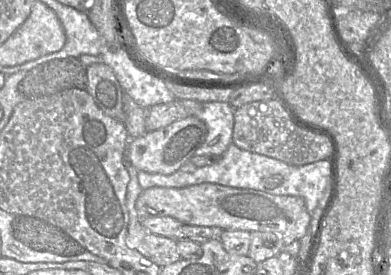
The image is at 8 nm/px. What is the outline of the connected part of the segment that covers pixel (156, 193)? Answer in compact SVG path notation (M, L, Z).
M202 183L184 188L152 187L143 190L136 202L141 218L168 216L184 225L219 227L222 230L262 231L279 234L285 245L300 240L311 220L300 196L273 195L255 189Z

